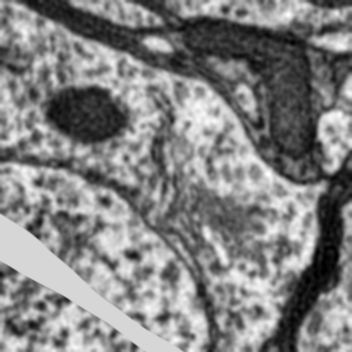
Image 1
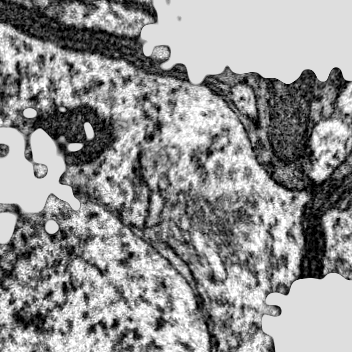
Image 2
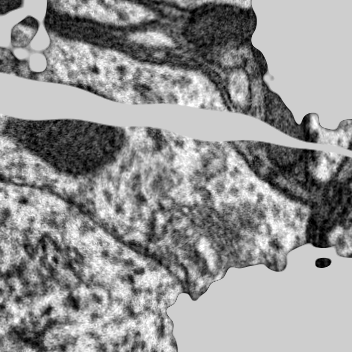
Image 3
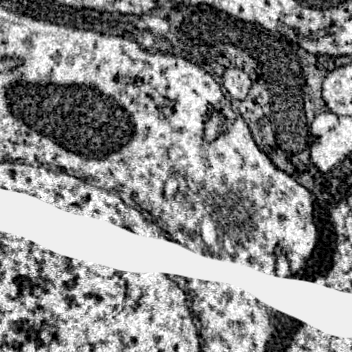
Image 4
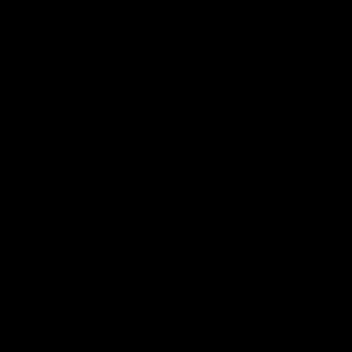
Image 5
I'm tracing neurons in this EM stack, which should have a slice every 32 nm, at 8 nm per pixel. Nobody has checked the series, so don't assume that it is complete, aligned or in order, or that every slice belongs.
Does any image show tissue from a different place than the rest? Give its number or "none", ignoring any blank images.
none

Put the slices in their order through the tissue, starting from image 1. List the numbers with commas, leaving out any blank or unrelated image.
1, 2, 3, 4

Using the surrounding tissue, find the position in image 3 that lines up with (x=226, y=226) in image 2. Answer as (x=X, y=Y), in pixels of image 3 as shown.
(x=233, y=230)

